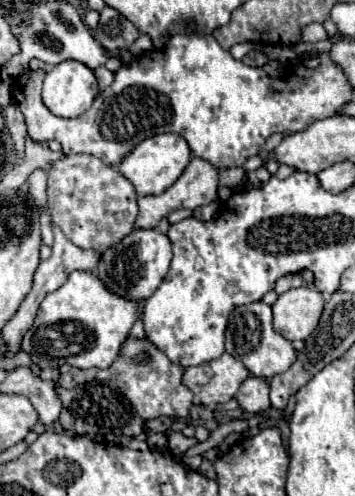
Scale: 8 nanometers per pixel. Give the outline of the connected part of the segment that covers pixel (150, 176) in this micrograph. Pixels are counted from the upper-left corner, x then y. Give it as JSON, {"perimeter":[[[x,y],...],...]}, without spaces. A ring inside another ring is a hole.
{"perimeter":[[[164,133],[164,135],[148,137],[140,145],[136,145],[136,149],[132,149],[132,153],[128,153],[124,161],[120,161],[118,169],[134,185],[138,195],[158,195],[164,189],[168,189],[168,185],[172,185],[176,177],[180,177],[180,173],[186,169],[190,159],[192,153],[184,137],[174,133]]]}

